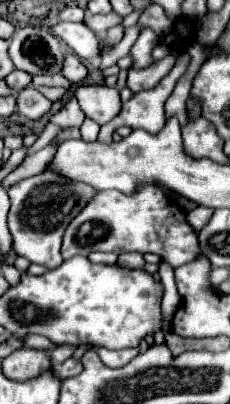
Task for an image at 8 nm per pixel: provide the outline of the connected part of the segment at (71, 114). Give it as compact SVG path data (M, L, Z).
M69 98L69 100L65 102L65 106L63 106L57 114L51 116L51 122L57 124L57 126L71 128L71 126L81 126L83 118L85 118L85 114L83 114L83 110L79 108L77 100L75 100L75 98Z

